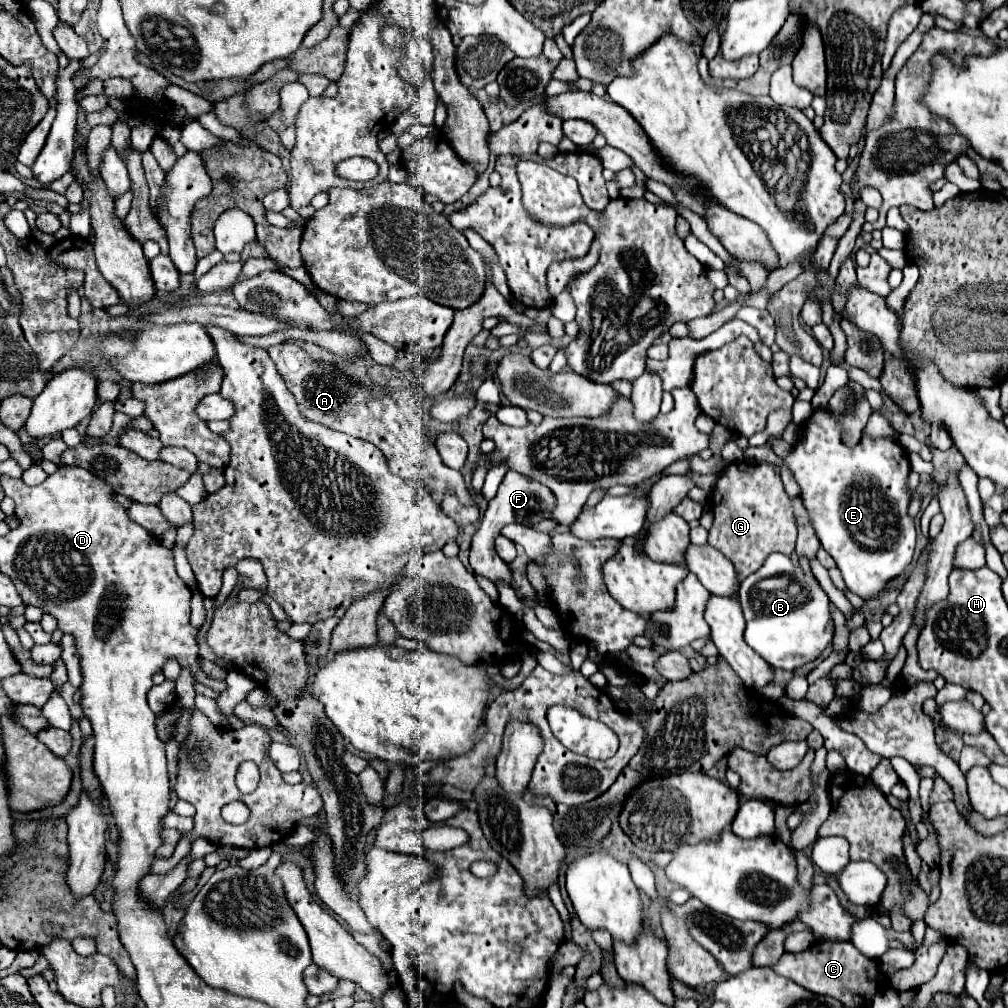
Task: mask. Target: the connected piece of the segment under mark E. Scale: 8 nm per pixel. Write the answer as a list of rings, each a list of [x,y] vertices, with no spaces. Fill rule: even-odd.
[[[826,410],[814,412],[812,418],[802,426],[802,436],[798,444],[794,444],[792,452],[784,458],[784,464],[792,470],[802,490],[802,502],[810,514],[820,544],[836,560],[848,590],[858,594],[862,600],[874,600],[886,590],[890,580],[906,572],[914,556],[916,530],[914,530],[914,520],[908,516],[910,492],[906,490],[910,464],[906,452],[896,440],[862,438],[858,446],[848,448],[840,440],[840,432],[842,428],[836,416],[832,416]]]

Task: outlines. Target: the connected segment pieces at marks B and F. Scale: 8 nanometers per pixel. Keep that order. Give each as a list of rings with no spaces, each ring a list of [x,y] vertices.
[[[772,552],[760,570],[740,584],[738,600],[746,618],[744,638],[772,668],[794,672],[820,658],[834,638],[828,594],[810,570],[804,572],[800,566],[794,566],[790,556],[782,552]]]
[[[508,470],[508,474],[504,476],[504,480],[500,482],[500,488],[498,488],[498,494],[488,502],[488,508],[486,508],[486,514],[484,518],[480,520],[480,526],[474,534],[474,540],[472,540],[472,548],[470,548],[470,566],[476,574],[482,574],[486,578],[490,578],[492,582],[496,578],[504,578],[506,582],[510,582],[510,570],[508,570],[508,564],[496,554],[494,550],[494,540],[496,536],[500,534],[500,530],[506,526],[506,524],[512,524],[516,520],[528,520],[528,526],[548,518],[552,514],[556,506],[556,498],[554,494],[550,492],[548,486],[524,476],[524,474],[518,474],[518,472],[512,472]]]

